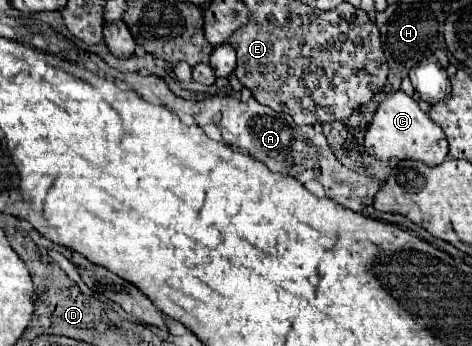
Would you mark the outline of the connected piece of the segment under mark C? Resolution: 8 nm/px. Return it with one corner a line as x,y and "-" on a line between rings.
397,90
379,104
365,134
365,152
377,160
411,158
427,166
437,166
447,158
447,140
441,126
437,126
411,96
407,96
403,90

